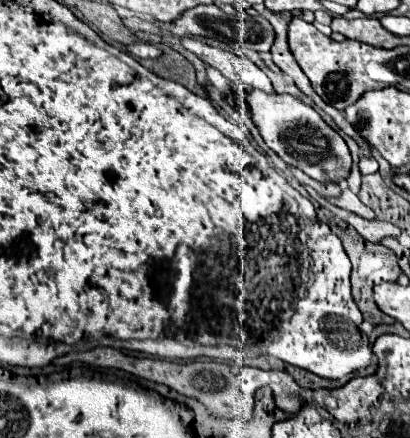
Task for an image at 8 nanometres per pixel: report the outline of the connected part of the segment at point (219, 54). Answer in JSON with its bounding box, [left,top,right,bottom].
[180,37,274,91]

